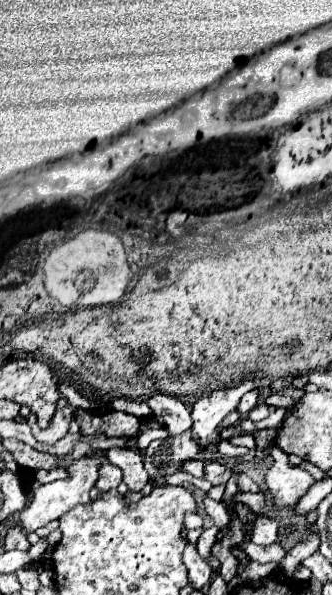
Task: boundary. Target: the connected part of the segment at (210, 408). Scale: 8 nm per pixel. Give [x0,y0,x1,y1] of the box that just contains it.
[193,381,255,447]

